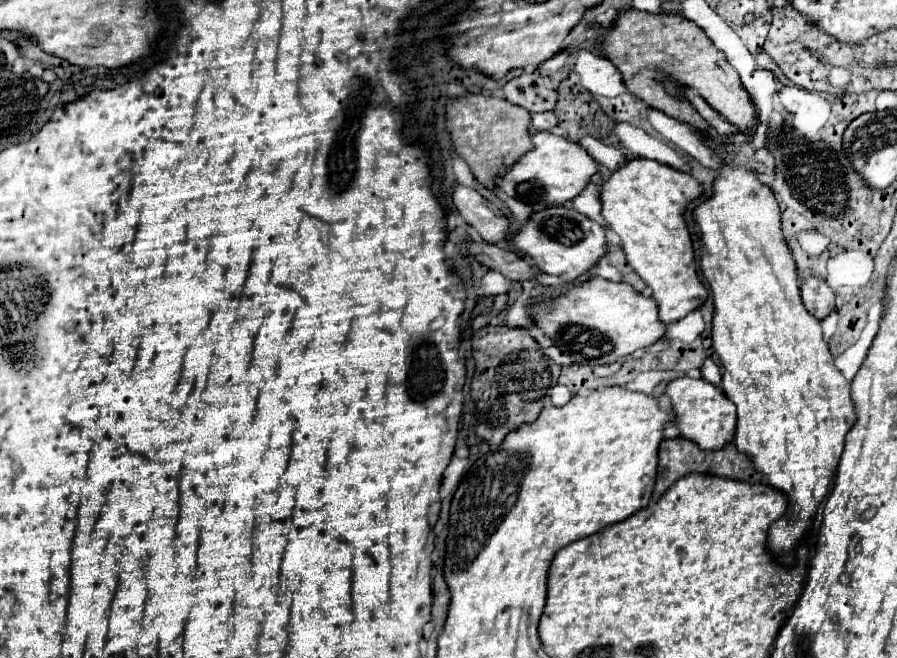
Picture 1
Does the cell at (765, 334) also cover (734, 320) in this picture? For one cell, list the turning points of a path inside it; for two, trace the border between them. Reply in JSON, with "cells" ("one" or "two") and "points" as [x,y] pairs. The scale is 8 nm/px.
{"cells":"one","points":[[761,331],[747,317]]}

